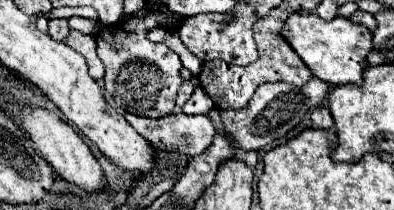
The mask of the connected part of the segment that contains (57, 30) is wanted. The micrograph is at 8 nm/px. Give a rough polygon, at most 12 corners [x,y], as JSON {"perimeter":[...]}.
{"perimeter":[[49,20],[49,36],[63,42],[67,20]]}

